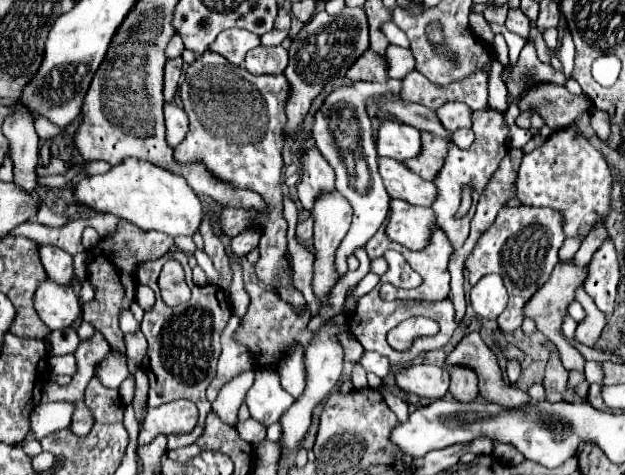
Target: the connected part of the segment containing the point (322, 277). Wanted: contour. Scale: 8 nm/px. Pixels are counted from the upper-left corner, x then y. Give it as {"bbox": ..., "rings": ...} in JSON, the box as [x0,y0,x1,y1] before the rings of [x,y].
{"bbox":[311,191,351,305],"rings":[[[323,191],[323,195],[319,195],[315,199],[315,205],[311,209],[311,215],[315,219],[315,279],[313,279],[313,289],[315,289],[315,295],[321,299],[321,305],[327,301],[327,293],[331,291],[331,287],[335,285],[335,267],[333,267],[333,261],[335,261],[335,249],[339,247],[343,235],[347,233],[349,225],[351,225],[351,203],[339,195],[339,191]]]}

